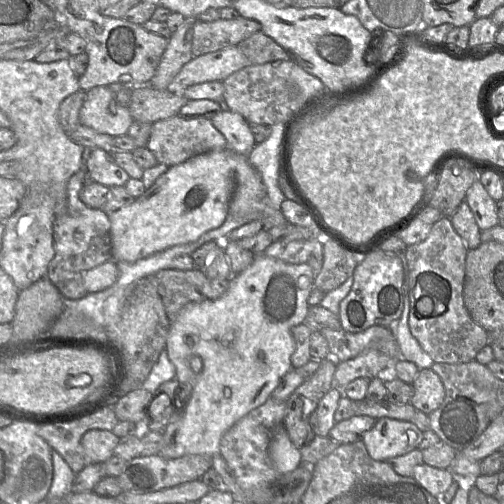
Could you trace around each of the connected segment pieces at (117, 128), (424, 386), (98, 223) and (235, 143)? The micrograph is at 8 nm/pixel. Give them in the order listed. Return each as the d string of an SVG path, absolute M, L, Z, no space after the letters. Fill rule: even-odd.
M97 86L86 92L79 120L81 125L111 135L126 135L134 119L127 106L121 105L108 86Z
M431 368L419 370L411 385L413 396L410 404L416 410L429 415L443 403L445 398L443 383Z
M85 169L71 176L67 183L67 211L55 218L53 224L54 257L48 265L46 277L67 299L80 299L88 292L83 275L109 260L113 260L111 224L103 209L94 209L80 199L80 191L89 182Z
M229 109L221 110L211 121L224 135L232 151L248 156L256 145L250 125L241 114Z

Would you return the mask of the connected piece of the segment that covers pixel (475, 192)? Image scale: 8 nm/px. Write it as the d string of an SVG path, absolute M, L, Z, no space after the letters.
M478 179L467 191L464 201L469 205L481 231L499 224L496 201L487 193Z

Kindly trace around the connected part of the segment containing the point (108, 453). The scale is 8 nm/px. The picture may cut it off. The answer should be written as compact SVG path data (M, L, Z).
M90 430L84 434L81 444L84 450L85 466L104 463L114 455L114 449L120 438L112 431Z

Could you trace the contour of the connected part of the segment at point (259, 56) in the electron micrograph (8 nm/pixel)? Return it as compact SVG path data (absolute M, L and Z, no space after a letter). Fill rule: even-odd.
M261 30L240 42L237 46L248 59L249 65L290 59L287 51Z

